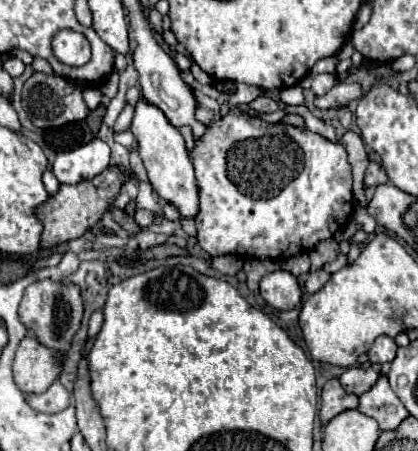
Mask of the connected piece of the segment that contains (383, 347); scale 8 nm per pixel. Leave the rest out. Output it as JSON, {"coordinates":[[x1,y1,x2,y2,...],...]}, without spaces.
{"coordinates":[[382,335,370,347,368,359,370,359,370,363,388,363,388,361,392,361,396,357,396,349,398,349,398,345,394,343,394,339]]}

